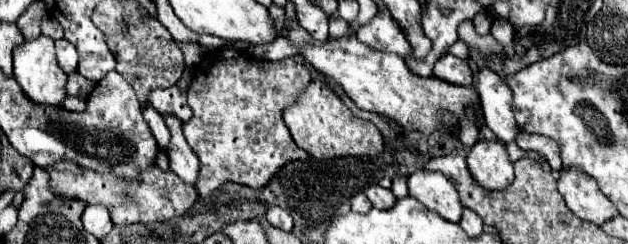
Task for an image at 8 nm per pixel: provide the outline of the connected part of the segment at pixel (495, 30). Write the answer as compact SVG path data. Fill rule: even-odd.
M494 20L492 22L492 30L490 34L504 46L508 56L514 56L514 48L512 48L512 36L514 36L514 28L510 26L508 20Z

